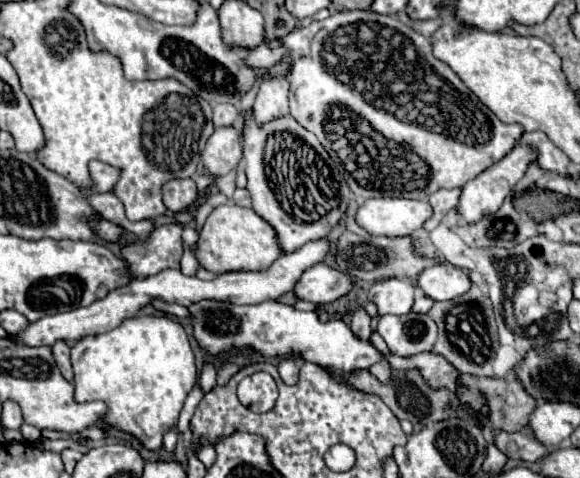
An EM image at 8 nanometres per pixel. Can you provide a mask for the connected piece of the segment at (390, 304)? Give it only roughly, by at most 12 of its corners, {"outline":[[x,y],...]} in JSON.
{"outline":[[399,278],[375,282],[369,300],[379,314],[407,314],[415,286]]}

